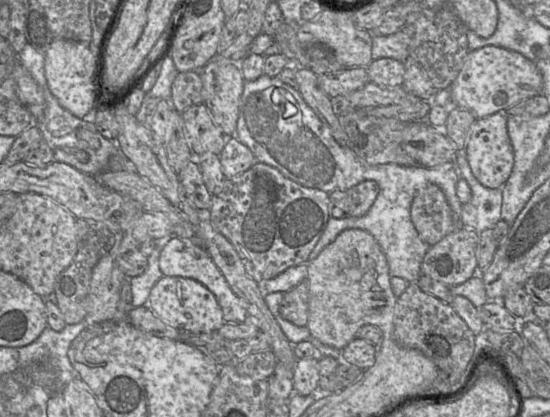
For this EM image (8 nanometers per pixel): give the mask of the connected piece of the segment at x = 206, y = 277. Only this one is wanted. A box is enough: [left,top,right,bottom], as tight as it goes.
[159,236,248,322]

